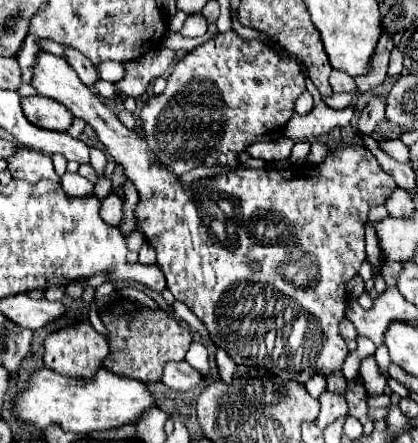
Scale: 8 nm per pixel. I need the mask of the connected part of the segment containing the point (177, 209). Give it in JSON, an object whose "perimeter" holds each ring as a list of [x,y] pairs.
{"perimeter":[[[42,51],[36,59],[36,67],[34,67],[34,81],[32,85],[36,87],[38,95],[50,97],[58,103],[62,103],[66,109],[72,111],[74,117],[84,119],[98,135],[98,139],[104,143],[104,147],[108,149],[110,157],[120,163],[126,171],[126,177],[134,183],[140,201],[134,209],[134,215],[138,219],[138,225],[142,227],[146,241],[156,249],[156,263],[162,267],[166,281],[168,281],[168,289],[170,293],[188,305],[188,309],[204,323],[204,327],[210,333],[210,339],[214,341],[216,347],[224,349],[236,365],[250,365],[250,367],[262,367],[264,371],[268,371],[270,375],[278,377],[278,379],[290,379],[296,383],[306,383],[310,379],[310,375],[322,373],[322,375],[330,375],[334,371],[342,369],[342,363],[348,355],[348,347],[346,341],[340,337],[338,333],[338,323],[344,317],[346,311],[346,283],[358,275],[360,265],[366,259],[366,251],[364,251],[364,221],[368,219],[368,209],[372,205],[384,205],[384,201],[390,197],[390,191],[394,191],[396,183],[394,179],[382,171],[382,167],[378,165],[376,157],[362,145],[348,145],[342,149],[334,149],[328,153],[328,157],[320,163],[320,165],[298,165],[298,167],[286,167],[280,171],[268,171],[268,169],[236,169],[232,173],[224,173],[212,179],[200,179],[194,181],[190,185],[182,185],[178,181],[178,177],[166,167],[160,165],[154,157],[154,153],[150,151],[148,143],[144,137],[140,137],[134,129],[126,129],[120,119],[110,111],[110,107],[106,103],[102,103],[94,93],[90,93],[90,89],[78,79],[78,75],[74,75],[74,69],[66,63],[66,59],[60,59],[56,55],[50,55],[46,51]]]}

